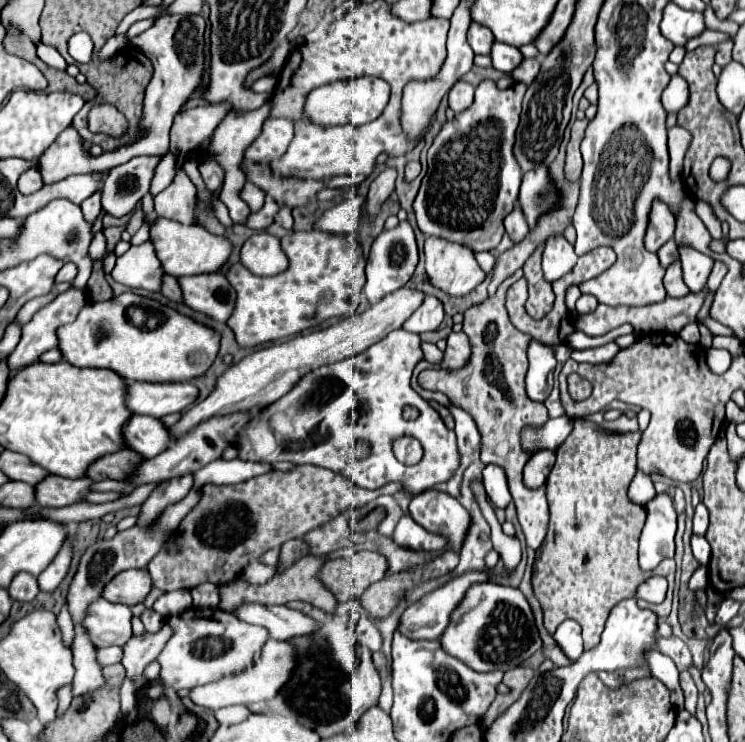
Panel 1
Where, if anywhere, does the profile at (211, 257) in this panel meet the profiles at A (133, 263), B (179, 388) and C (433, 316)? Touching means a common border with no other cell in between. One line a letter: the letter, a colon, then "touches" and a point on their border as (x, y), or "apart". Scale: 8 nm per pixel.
A: touches (157, 255)
B: apart
C: apart

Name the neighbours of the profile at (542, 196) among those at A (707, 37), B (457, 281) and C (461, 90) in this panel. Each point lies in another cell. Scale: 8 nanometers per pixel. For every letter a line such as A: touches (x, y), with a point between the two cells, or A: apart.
A: apart
B: apart
C: apart

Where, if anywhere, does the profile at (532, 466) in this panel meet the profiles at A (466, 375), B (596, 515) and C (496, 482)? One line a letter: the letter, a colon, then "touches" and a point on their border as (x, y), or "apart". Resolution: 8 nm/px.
A: touches (523, 478)
B: touches (551, 468)
C: apart

